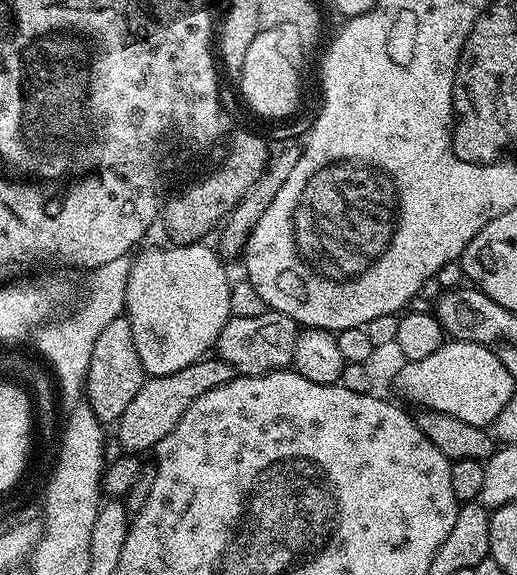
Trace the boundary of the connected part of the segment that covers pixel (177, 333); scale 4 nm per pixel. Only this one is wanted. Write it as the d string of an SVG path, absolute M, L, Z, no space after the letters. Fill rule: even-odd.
M204 247L172 248L176 249L137 252L130 267L130 279L126 283L124 313L130 323L130 331L134 331L134 347L138 347L138 359L148 377L174 375L174 371L182 371L201 360L215 346L222 327L232 316L230 276L224 270L225 262L217 250L200 249Z

